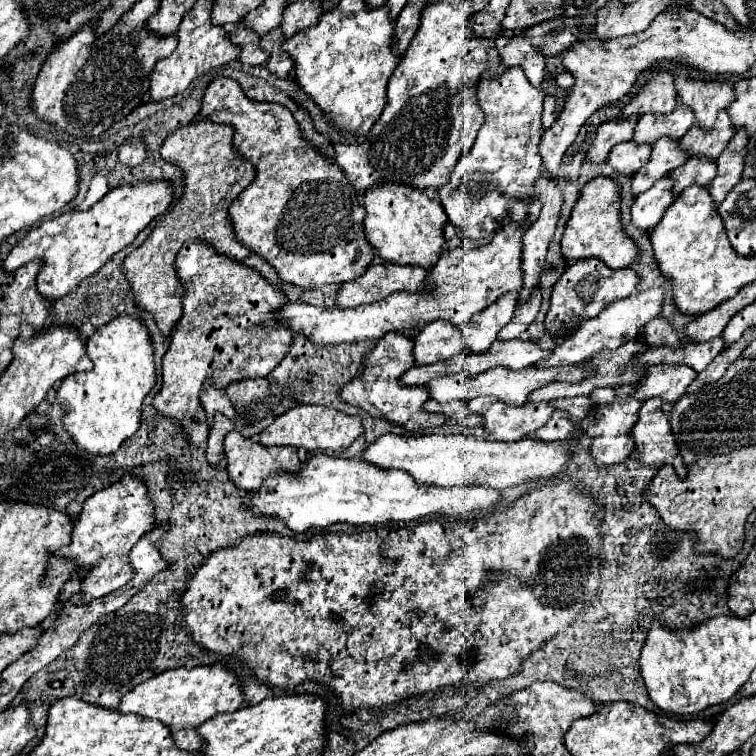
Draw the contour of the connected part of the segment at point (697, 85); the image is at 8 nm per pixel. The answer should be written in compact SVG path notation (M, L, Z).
M677 77L675 87L679 93L679 101L693 109L695 119L703 129L709 129L715 123L717 113L735 99L733 85L723 81Z

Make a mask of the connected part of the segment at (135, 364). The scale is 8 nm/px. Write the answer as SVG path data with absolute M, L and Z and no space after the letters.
M121 315L97 329L97 333L87 341L87 355L93 361L93 369L65 377L61 387L57 389L57 401L65 409L65 419L63 419L65 429L71 433L79 449L85 449L89 453L111 455L121 447L125 439L129 439L139 429L143 399L157 383L155 363L153 363L153 343L149 337L149 329L141 319Z

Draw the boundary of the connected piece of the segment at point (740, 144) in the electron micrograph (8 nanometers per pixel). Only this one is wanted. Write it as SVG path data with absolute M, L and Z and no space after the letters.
M737 131L735 137L731 139L731 143L725 147L723 155L717 159L717 177L711 181L709 185L709 193L715 201L715 205L719 205L725 195L741 181L741 171L743 171L743 159L745 159L745 145L747 145L747 135L745 131Z

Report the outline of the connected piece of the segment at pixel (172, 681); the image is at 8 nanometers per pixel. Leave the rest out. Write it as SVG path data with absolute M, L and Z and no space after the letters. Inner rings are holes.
M215 663L215 665L199 665L195 669L185 667L169 669L129 691L121 699L119 711L161 721L167 727L171 727L177 747L185 751L199 751L205 745L205 741L197 735L197 727L207 719L215 717L217 713L237 711L241 703L243 703L241 679L235 675L235 671L227 669L225 663Z

